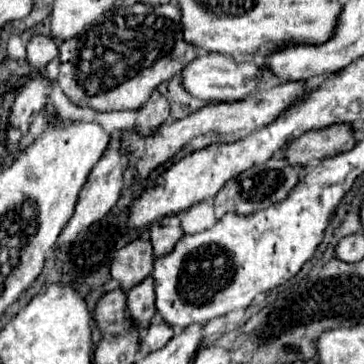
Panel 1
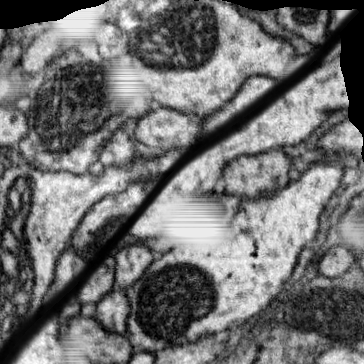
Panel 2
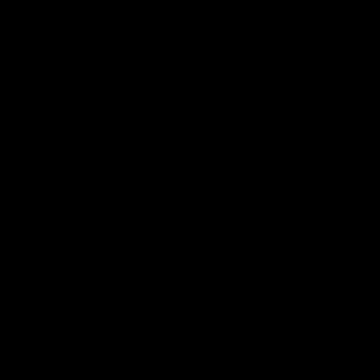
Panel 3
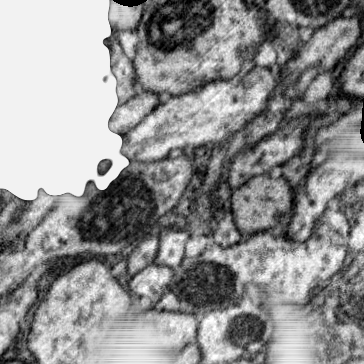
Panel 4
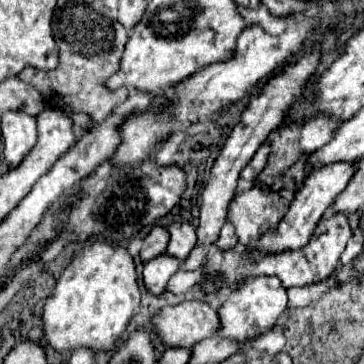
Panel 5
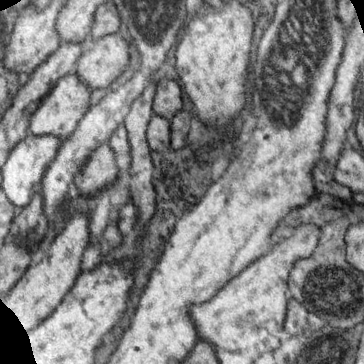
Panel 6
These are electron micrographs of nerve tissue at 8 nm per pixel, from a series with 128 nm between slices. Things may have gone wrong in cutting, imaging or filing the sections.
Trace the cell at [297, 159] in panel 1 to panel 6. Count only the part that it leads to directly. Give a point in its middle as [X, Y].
[100, 169]

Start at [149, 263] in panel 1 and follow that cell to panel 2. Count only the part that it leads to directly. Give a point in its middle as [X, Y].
[96, 283]

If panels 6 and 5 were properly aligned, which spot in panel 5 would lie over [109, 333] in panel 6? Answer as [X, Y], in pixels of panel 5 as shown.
[309, 72]

